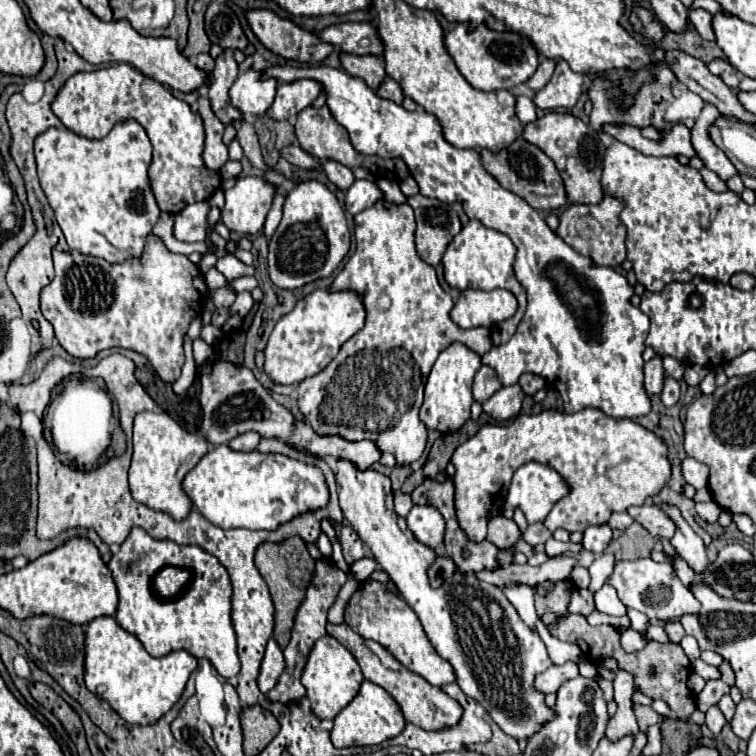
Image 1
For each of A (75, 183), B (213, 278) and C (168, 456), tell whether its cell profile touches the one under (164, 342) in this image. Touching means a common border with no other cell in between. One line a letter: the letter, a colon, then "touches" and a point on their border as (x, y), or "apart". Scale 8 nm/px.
A: touches (110, 261)
B: touches (205, 282)
C: apart

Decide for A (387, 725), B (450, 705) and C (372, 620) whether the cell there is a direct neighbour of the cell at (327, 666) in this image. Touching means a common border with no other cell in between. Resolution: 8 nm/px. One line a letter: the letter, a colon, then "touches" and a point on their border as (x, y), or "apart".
A: touches (351, 700)
B: touches (350, 653)
C: apart

